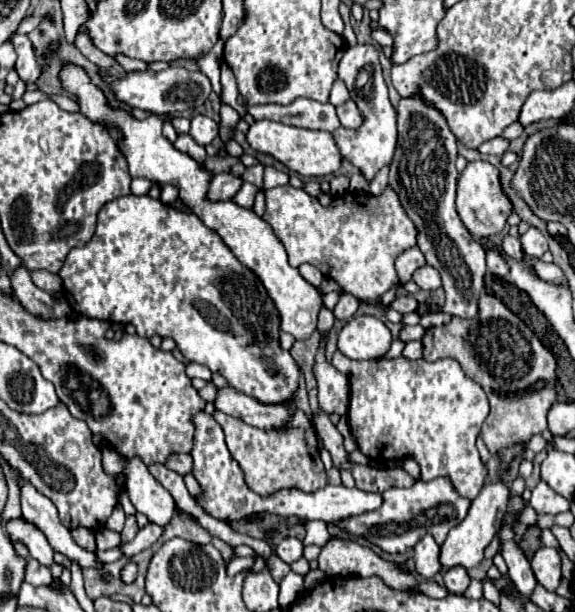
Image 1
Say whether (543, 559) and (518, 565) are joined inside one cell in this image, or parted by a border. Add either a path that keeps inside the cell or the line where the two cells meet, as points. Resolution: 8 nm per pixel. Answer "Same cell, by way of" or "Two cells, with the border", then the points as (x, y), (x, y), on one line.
Two cells, with the border (529, 560), (530, 565), (532, 566), (532, 571), (534, 571), (534, 575), (536, 576), (536, 579), (538, 580), (539, 584)

